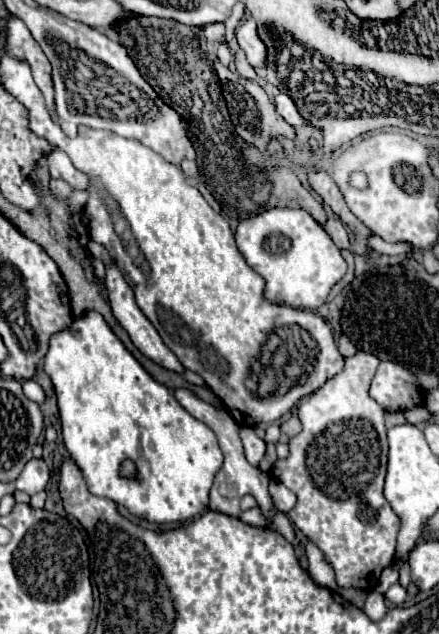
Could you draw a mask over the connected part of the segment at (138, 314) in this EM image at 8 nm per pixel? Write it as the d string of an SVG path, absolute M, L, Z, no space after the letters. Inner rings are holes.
M89 242L89 250L91 250L91 254L93 254L95 258L101 258L103 264L105 264L105 268L107 268L105 288L107 288L107 292L109 292L111 310L113 310L115 318L119 320L119 324L121 324L121 326L127 330L127 334L131 336L133 344L135 344L145 356L149 356L151 360L155 360L155 362L161 364L163 368L169 368L169 370L173 370L173 372L177 372L177 374L183 374L183 372L185 372L185 366L183 366L183 364L177 360L177 356L165 346L165 342L161 340L159 332L157 332L157 330L153 328L153 324L145 318L145 314L139 310L139 306L135 306L135 298L133 298L133 294L131 294L131 286L127 286L127 282L123 280L123 276L119 274L119 270L115 270L115 266L111 266L111 262L107 262L107 258L103 258L103 246L95 246L95 242Z

